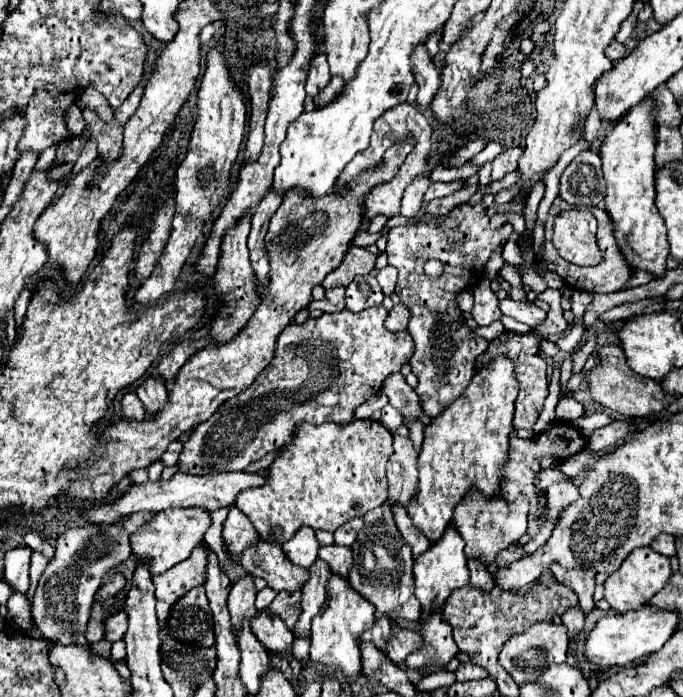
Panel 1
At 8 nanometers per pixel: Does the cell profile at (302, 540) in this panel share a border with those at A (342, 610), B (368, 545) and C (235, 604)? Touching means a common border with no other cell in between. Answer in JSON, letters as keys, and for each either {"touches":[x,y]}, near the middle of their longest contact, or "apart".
{"A":"apart","B":"apart","C":"apart"}

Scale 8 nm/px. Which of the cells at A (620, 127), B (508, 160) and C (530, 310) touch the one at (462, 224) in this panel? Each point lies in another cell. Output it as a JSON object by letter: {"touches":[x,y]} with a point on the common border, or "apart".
{"A":"apart","B":"apart","C":"apart"}

